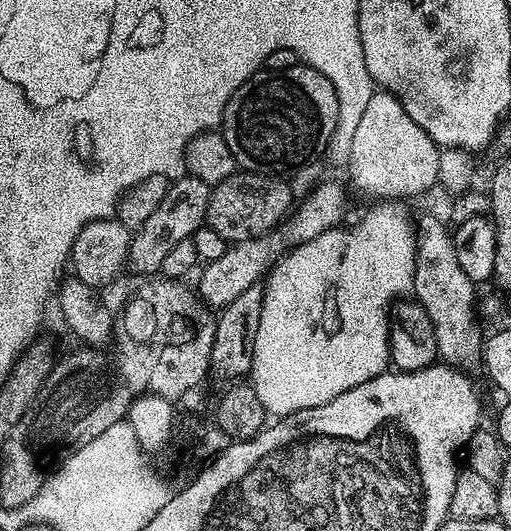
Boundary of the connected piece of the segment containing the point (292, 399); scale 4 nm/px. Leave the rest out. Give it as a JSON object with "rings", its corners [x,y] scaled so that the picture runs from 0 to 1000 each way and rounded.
{"rings":[[[771,377],[734,382],[726,395],[705,412],[697,424],[658,427],[620,443],[620,450],[605,450],[605,458],[583,461],[579,469],[554,478],[530,501],[515,537],[515,569],[511,571],[511,608],[503,616],[503,638],[495,653],[495,684],[487,704],[489,723],[499,727],[503,744],[511,751],[517,772],[524,780],[560,782],[597,774],[613,766],[628,766],[644,759],[644,751],[659,751],[675,736],[730,714],[738,706],[759,701],[765,663],[761,661],[761,584],[777,563],[789,563],[812,540],[812,450],[816,444],[808,409],[787,394],[787,384]]]}

